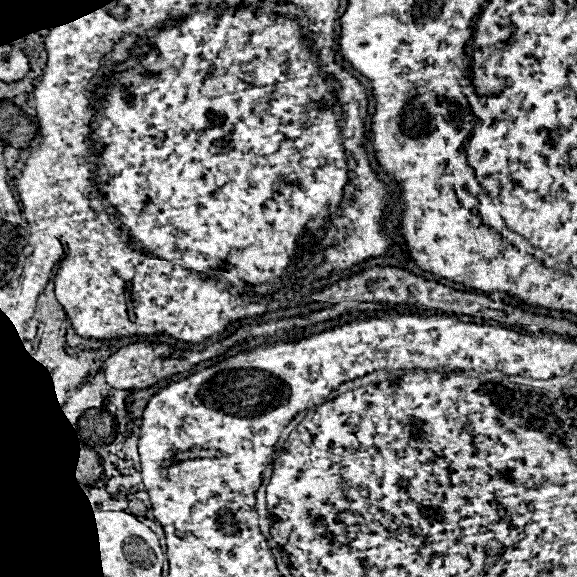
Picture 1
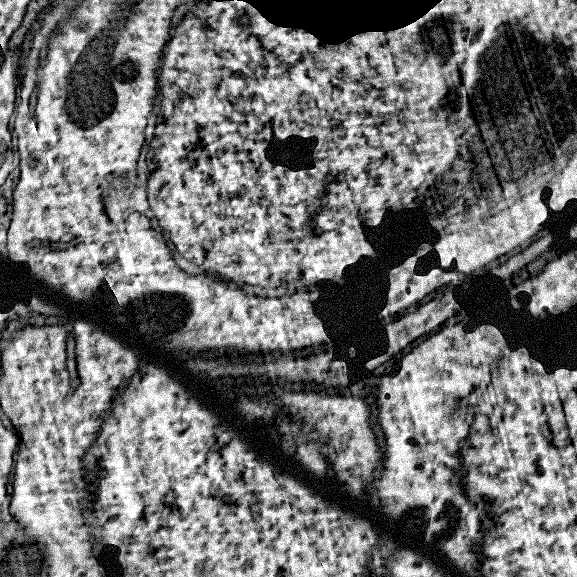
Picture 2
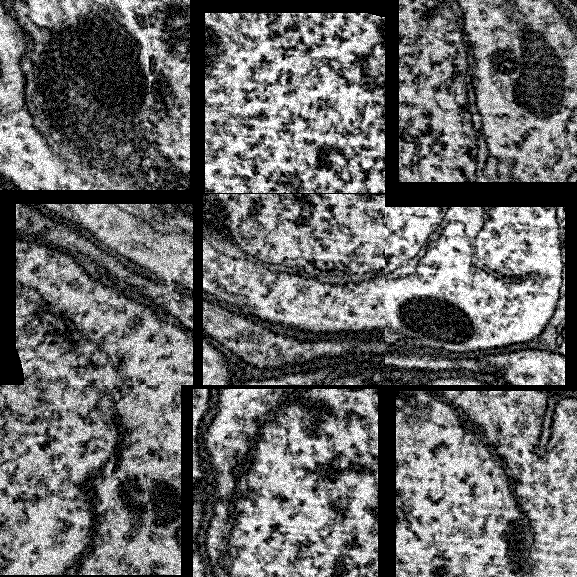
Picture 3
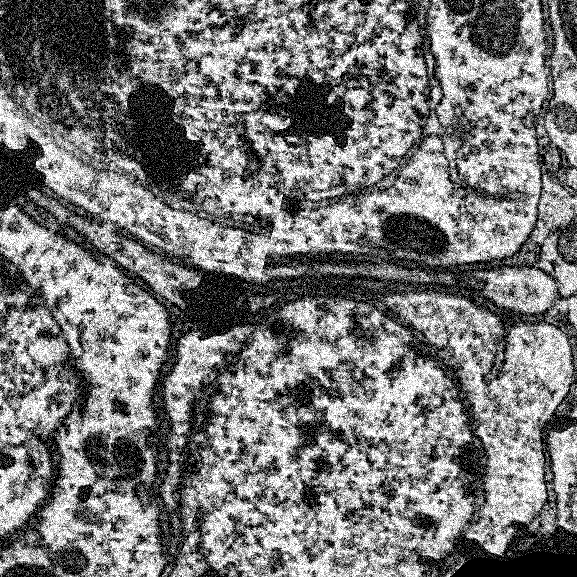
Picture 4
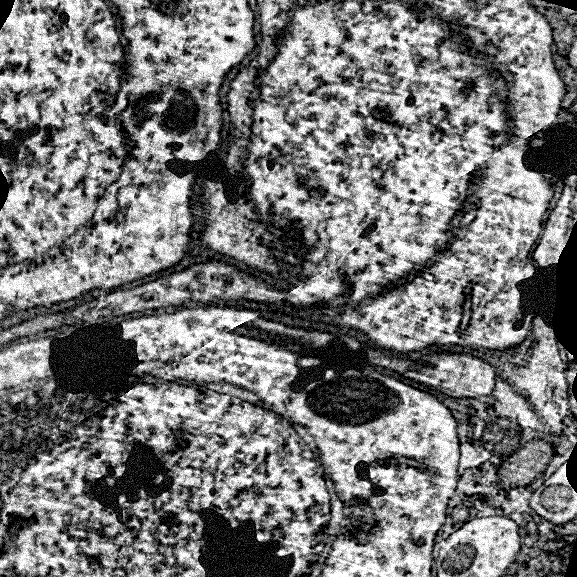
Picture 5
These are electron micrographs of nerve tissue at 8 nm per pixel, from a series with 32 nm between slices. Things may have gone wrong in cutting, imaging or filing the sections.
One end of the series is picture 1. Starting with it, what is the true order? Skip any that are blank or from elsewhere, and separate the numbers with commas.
1, 5, 2, 3, 4

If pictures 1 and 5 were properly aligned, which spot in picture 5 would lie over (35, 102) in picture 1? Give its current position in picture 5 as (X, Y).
(560, 95)

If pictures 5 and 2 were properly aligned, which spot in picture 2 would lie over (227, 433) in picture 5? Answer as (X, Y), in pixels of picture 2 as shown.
(265, 247)

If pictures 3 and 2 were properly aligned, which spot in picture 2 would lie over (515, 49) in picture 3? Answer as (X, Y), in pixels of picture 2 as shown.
(117, 56)

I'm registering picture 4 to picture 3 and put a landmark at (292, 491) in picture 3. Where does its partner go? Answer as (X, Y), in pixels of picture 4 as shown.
(262, 414)

